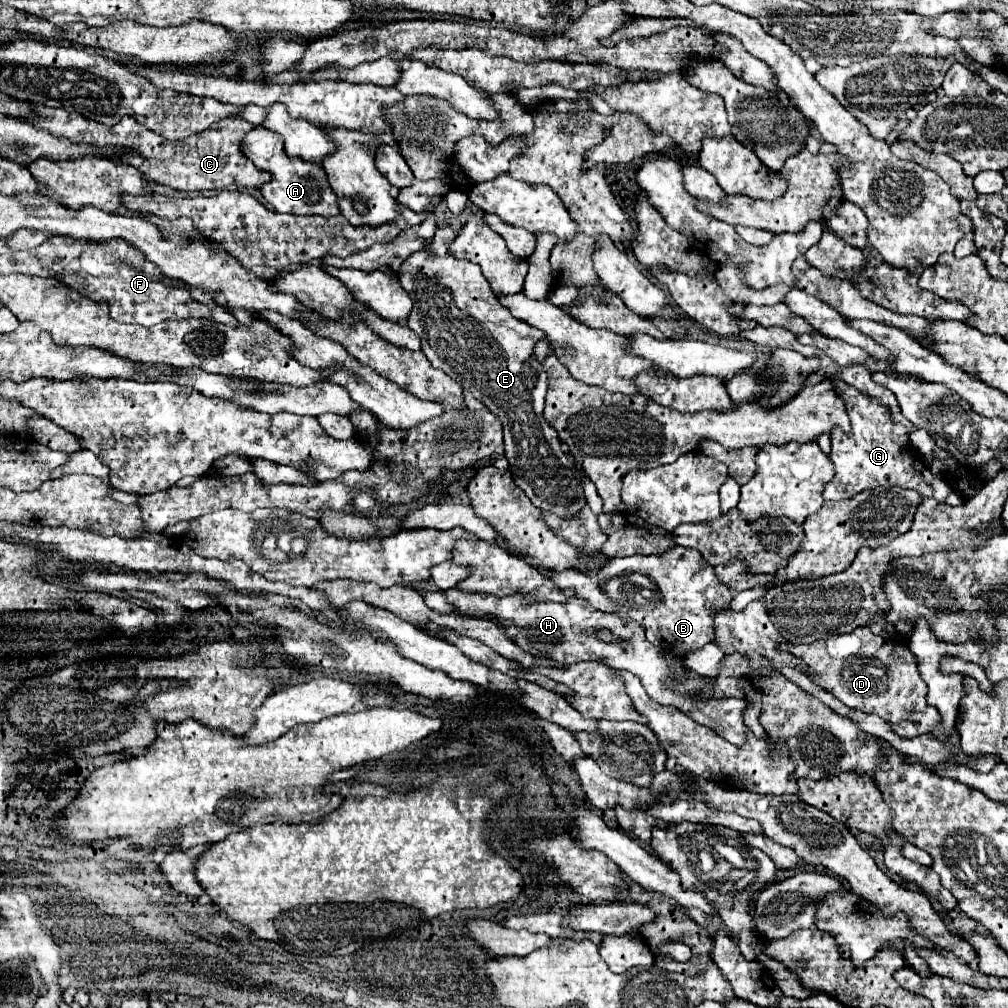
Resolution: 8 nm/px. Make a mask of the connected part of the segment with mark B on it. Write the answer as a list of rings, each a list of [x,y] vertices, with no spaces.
[[[674,546],[670,548],[670,552],[662,552],[654,556],[636,554],[626,558],[612,558],[608,560],[606,568],[602,568],[594,576],[584,576],[574,570],[546,572],[546,576],[552,578],[554,584],[558,584],[558,588],[574,588],[578,598],[588,600],[596,610],[618,614],[624,622],[634,620],[642,624],[646,630],[646,638],[654,646],[664,648],[674,656],[686,656],[688,652],[700,650],[704,644],[714,642],[714,614],[718,612],[718,608],[722,608],[722,604],[730,604],[732,600],[730,588],[726,588],[726,584],[718,580],[718,576],[714,574],[714,568],[702,560],[702,554],[694,548],[682,548],[682,546]]]

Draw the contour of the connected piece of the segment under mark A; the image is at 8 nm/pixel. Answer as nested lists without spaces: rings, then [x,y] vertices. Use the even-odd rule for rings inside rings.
[[[256,126],[250,130],[246,138],[240,140],[240,150],[246,154],[248,160],[254,162],[254,166],[262,172],[272,174],[272,180],[268,184],[260,186],[262,196],[266,198],[268,204],[274,206],[276,212],[282,214],[320,214],[320,216],[336,216],[340,214],[338,210],[338,198],[334,196],[326,172],[318,168],[318,164],[306,164],[306,160],[294,160],[286,156],[282,136],[276,132],[270,132],[264,126]]]

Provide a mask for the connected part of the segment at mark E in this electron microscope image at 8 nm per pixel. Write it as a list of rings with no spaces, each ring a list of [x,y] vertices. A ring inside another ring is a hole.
[[[460,228],[438,230],[432,250],[428,252],[420,250],[400,266],[398,272],[400,284],[414,300],[414,310],[406,326],[410,326],[420,336],[422,352],[426,354],[426,358],[434,368],[440,368],[446,374],[450,374],[452,380],[456,380],[474,398],[482,400],[488,406],[488,410],[492,410],[502,420],[504,456],[510,464],[514,482],[524,490],[524,494],[532,500],[532,504],[540,510],[554,512],[556,516],[578,516],[578,512],[586,506],[580,472],[576,468],[576,462],[566,452],[562,452],[558,434],[554,432],[554,428],[550,428],[550,424],[546,424],[542,414],[548,382],[542,364],[538,364],[534,358],[534,344],[546,334],[522,320],[516,320],[510,314],[510,310],[500,306],[478,266],[464,260],[456,260],[448,252],[458,232]]]

